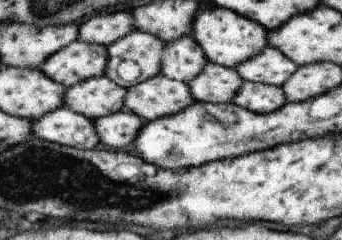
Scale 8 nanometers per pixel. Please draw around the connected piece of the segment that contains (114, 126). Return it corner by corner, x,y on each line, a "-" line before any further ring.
124,108
120,112
93,121
93,126
99,142
117,151
135,141
135,136
139,134
144,123
146,122
139,116

